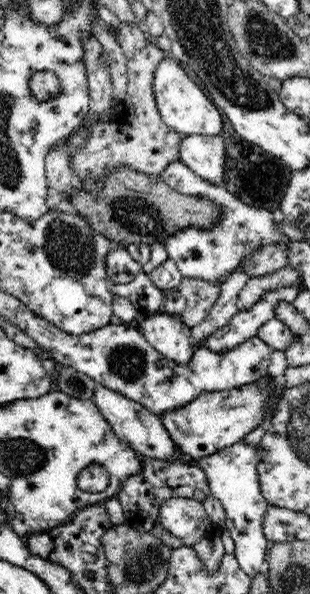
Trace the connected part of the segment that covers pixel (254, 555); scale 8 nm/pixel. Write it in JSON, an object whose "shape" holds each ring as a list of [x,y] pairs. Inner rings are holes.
{"shape":[[[244,440],[227,447],[220,453],[214,453],[198,460],[198,468],[203,470],[212,497],[217,498],[225,511],[224,526],[230,532],[235,544],[234,555],[240,568],[253,577],[264,574],[265,553],[270,545],[262,530],[263,517],[270,505],[263,498],[258,483],[258,453],[257,446],[250,446]]]}

